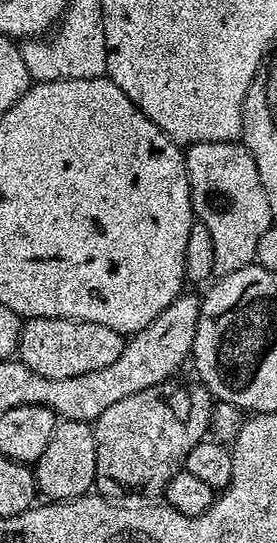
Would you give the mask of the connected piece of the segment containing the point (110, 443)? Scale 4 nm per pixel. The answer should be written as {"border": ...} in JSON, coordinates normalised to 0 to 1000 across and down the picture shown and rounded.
{"border":[[[603,702],[563,709],[549,716],[505,716],[505,724],[477,724],[477,731],[448,731],[448,738],[419,738],[419,746],[404,746],[394,753],[375,753],[375,761],[361,761],[361,768],[339,773],[332,785],[339,788],[339,810],[347,812],[347,871],[339,873],[339,897],[350,910],[379,912],[401,923],[556,923],[556,919],[588,910],[606,893],[606,886],[621,886],[621,878],[635,869],[661,866],[671,856],[679,834],[693,834],[693,827],[711,816],[733,814],[747,807],[751,792],[765,783],[765,759],[776,737],[755,720],[726,709],[682,713],[671,705],[628,705],[643,702]]]}

